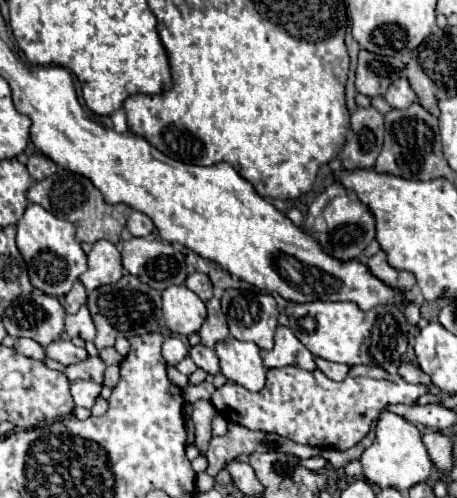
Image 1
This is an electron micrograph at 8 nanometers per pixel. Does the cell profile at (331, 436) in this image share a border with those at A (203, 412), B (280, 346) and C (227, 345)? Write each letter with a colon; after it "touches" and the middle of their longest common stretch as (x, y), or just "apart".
A: touches (214, 406)
B: touches (293, 365)
C: touches (247, 388)

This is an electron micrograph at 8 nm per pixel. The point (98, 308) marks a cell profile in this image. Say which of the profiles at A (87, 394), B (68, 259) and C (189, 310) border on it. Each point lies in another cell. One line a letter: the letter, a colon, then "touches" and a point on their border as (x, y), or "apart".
A: apart
B: apart
C: touches (161, 309)

